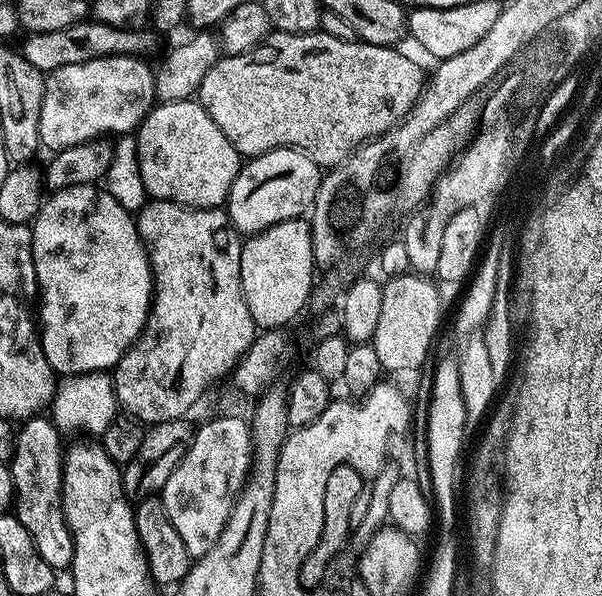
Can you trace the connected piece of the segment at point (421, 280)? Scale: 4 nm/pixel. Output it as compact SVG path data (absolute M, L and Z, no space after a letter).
M409 271L401 275L401 277L389 277L382 285L382 312L378 319L378 331L373 335L370 344L376 349L378 359L380 360L381 370L388 371L393 369L394 372L400 373L403 369L416 369L428 357L428 352L432 349L432 340L436 337L436 328L440 325L440 293L424 278L424 275L417 275L415 272Z

